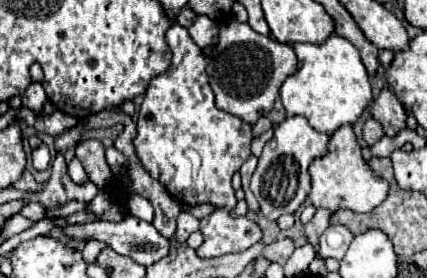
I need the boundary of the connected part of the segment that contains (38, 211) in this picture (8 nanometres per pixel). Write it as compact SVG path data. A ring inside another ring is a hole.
M32 202L26 204L26 206L20 210L20 214L26 216L28 220L34 220L34 222L36 222L36 220L46 220L46 218L48 218L48 216L46 216L46 208L40 204L32 204Z

